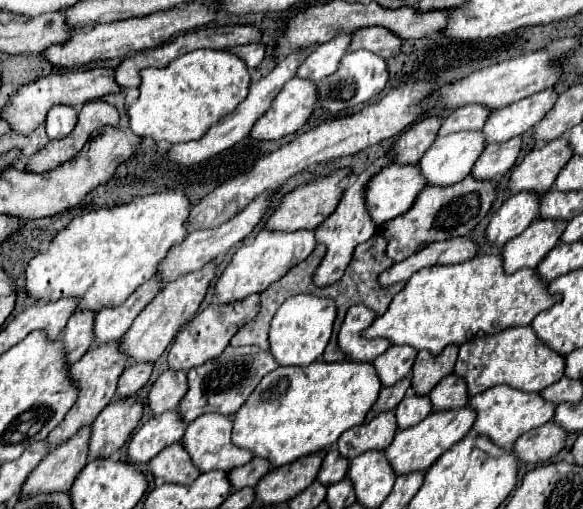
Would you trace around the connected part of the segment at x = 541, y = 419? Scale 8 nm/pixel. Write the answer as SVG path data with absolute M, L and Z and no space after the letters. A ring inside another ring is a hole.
M493 386L487 392L473 396L469 406L477 412L473 430L479 436L489 436L501 448L513 446L521 434L549 422L557 408L555 404L549 404L549 400L541 400L539 392L521 392L521 390L515 390L509 386Z

